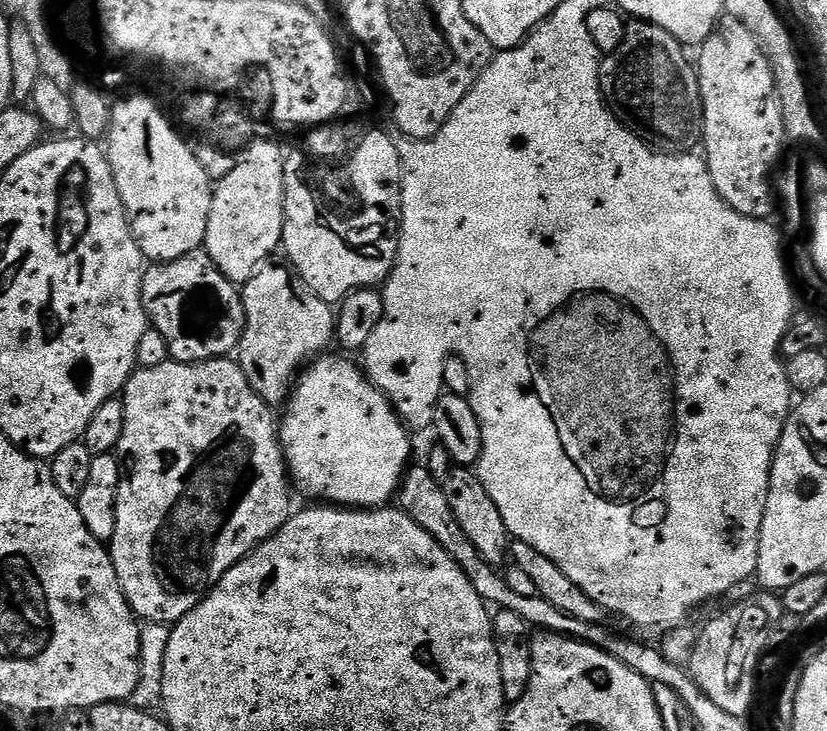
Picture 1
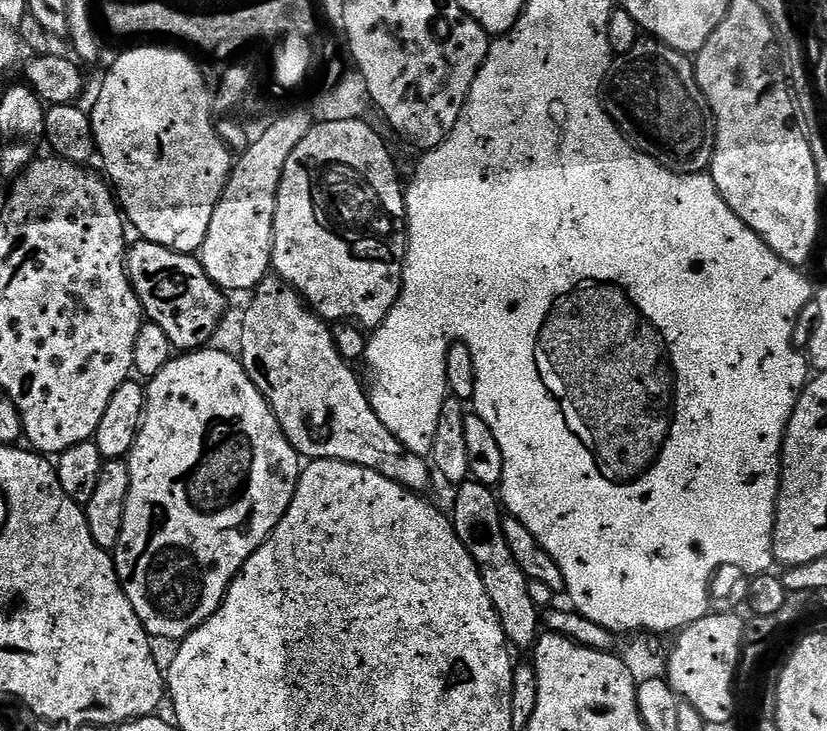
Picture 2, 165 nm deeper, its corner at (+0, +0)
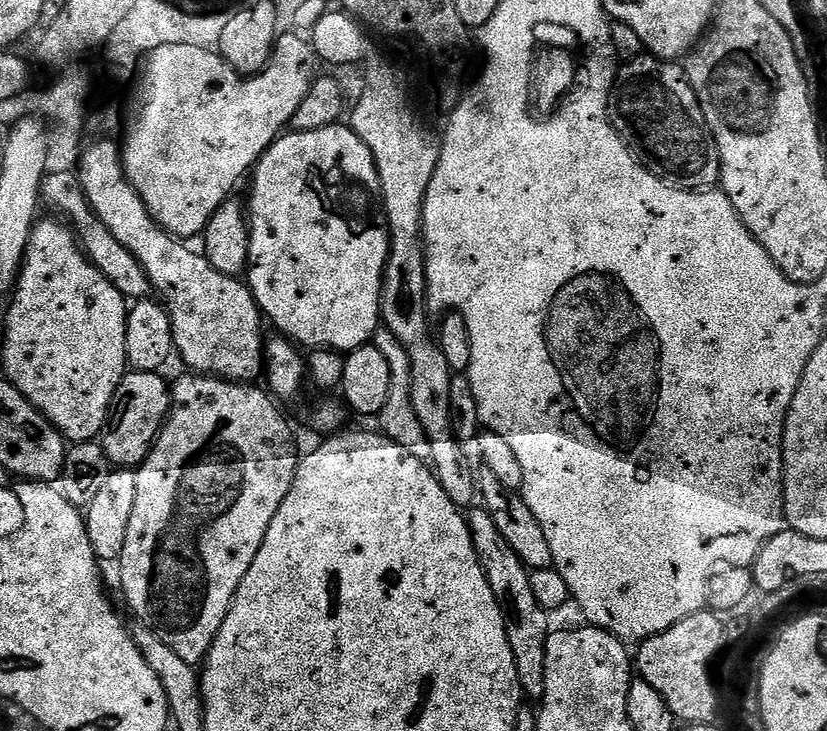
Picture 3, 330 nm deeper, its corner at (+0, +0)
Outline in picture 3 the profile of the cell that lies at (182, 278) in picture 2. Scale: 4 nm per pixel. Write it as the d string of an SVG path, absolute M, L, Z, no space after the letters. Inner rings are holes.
M75 171L47 174L43 181L42 200L45 205L48 203L57 212L53 212L57 217L74 225L78 239L84 251L88 253L88 259L99 272L110 278L112 285L129 301L143 300L149 295L150 285L146 270L142 270L134 254L130 254L130 250L126 250L126 246L122 246L122 242L118 242L118 238L114 238L114 234L106 230L106 226L102 226L102 222L92 212L86 194L80 189L80 177Z

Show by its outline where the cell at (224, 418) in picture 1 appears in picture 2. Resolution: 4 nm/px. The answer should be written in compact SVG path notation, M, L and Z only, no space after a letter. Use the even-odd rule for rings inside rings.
M205 346L173 355L169 364L162 366L158 374L150 377L146 384L144 418L140 421L140 429L134 446L128 451L126 457L130 470L130 494L126 498L126 514L122 518L120 541L116 543L114 549L116 573L126 598L130 598L130 606L134 606L134 614L138 614L149 636L157 641L179 642L198 626L202 626L206 618L215 614L218 606L224 601L224 595L228 593L232 579L239 574L240 567L250 558L250 554L254 554L254 550L258 550L258 546L262 546L262 542L266 542L274 526L278 526L278 522L286 514L294 498L294 490L298 486L302 471L300 453L294 450L294 446L290 446L282 426L278 426L278 418L274 418L258 386L250 382L239 359L233 353L231 356L228 352L219 352L218 349L212 347Z

